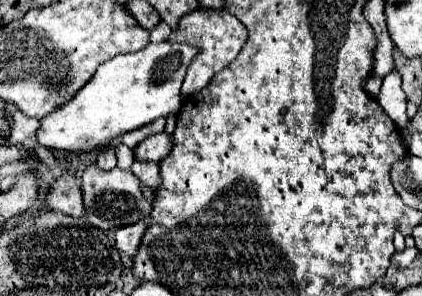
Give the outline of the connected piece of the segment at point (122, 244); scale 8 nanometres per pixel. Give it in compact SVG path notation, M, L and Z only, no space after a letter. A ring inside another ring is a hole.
M138 221L138 223L132 223L130 227L122 227L116 231L116 247L120 251L124 251L126 255L134 257L138 253L138 247L142 243L142 237L144 237L144 231L146 231L146 223L144 221Z

